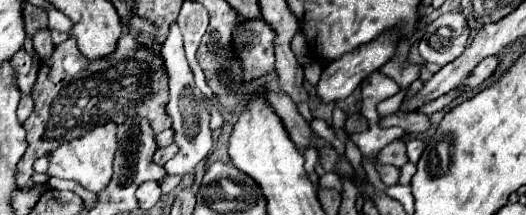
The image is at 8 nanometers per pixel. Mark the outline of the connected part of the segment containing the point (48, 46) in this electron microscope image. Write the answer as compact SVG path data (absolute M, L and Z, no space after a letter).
M44 29L44 31L38 31L34 37L32 37L32 45L36 49L36 53L40 57L50 57L54 53L54 43L50 39L50 31Z

